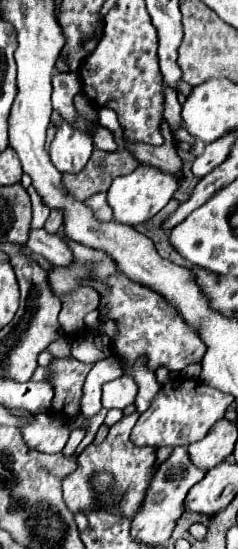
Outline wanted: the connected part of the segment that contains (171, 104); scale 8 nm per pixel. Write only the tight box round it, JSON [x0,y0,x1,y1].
[164,86,182,136]

